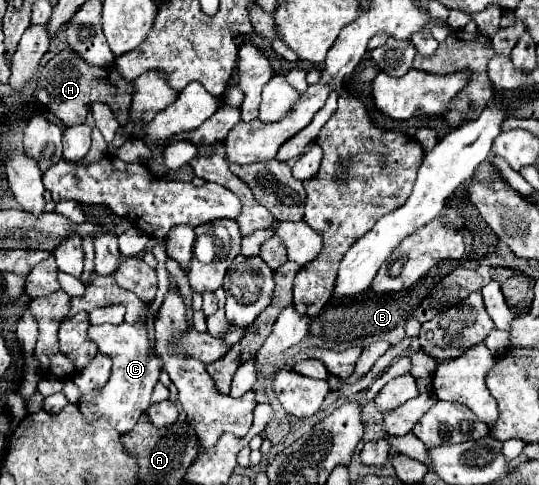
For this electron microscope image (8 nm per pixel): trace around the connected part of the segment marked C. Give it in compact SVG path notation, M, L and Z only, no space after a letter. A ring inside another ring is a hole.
M105 323L105 325L91 327L89 337L91 341L95 341L97 349L113 361L113 371L103 391L83 395L79 399L79 411L83 413L85 421L107 419L121 435L125 435L135 427L137 419L149 407L153 385L157 383L161 373L161 361L157 359L151 339L143 327L135 327L127 323L121 323L121 325Z

